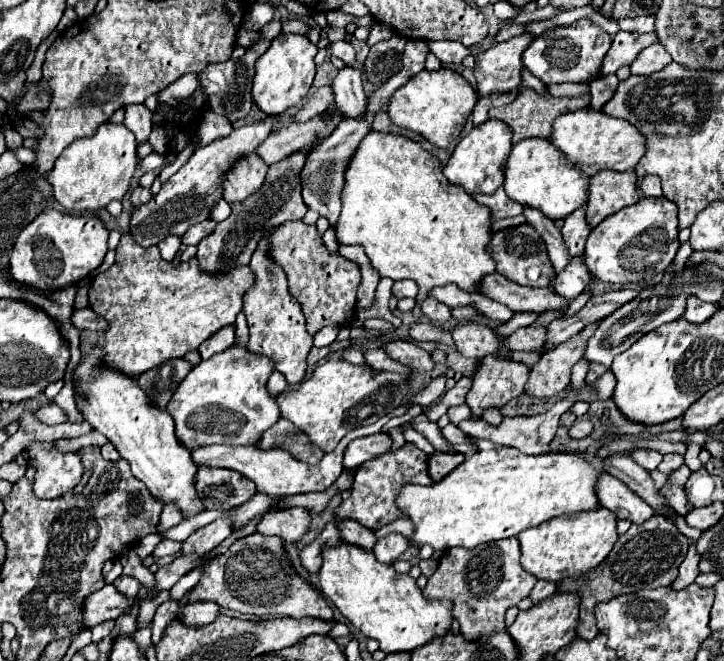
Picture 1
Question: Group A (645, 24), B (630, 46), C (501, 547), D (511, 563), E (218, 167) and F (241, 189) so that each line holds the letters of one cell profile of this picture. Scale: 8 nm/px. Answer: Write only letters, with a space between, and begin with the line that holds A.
A
B
C D
E
F

